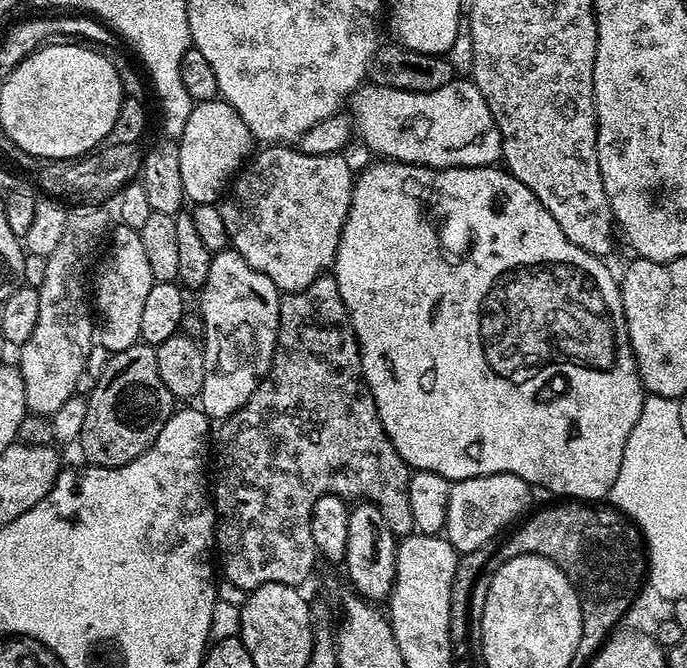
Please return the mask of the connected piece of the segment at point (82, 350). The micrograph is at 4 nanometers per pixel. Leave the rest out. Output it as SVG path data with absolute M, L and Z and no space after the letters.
M95 204L76 206L66 218L66 230L62 234L54 254L47 256L45 278L38 294L38 322L34 334L19 345L18 367L26 386L26 402L29 413L51 418L71 396L77 395L80 379L88 368L88 359L94 348L94 312L90 307L90 273L110 236L110 221L103 207Z

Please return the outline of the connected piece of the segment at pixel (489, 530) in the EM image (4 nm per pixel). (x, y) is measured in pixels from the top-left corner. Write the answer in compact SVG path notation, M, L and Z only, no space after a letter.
M509 472L457 480L449 490L443 535L460 554L478 550L478 546L483 544L492 544L509 525L519 521L529 511L528 503L531 502L532 495L534 492L530 485Z

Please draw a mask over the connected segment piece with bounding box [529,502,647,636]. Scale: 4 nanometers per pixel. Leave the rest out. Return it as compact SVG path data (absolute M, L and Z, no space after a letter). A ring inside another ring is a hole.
M556 502L554 506L537 509L529 516L540 520L546 530L548 548L540 557L554 561L570 578L579 596L579 606L586 617L582 622L582 632L588 628L604 628L607 636L613 635L614 625L607 618L611 606L629 609L643 587L647 575L646 546L639 528L619 511L604 506L581 504L578 502ZM568 556L568 560L564 560Z

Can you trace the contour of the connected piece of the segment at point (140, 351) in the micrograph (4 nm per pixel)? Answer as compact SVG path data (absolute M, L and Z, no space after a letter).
M143 342L136 343L121 352L111 353L107 357L109 359L104 364L104 369L100 372L100 381L92 388L92 393L87 393L86 399L86 422L82 422L82 434L78 441L78 448L84 451L84 456L89 465L97 468L117 468L118 466L126 466L130 462L134 462L134 458L138 458L149 446L154 442L154 438L158 438L158 434L162 434L162 426L166 426L166 422L172 417L174 411L174 398L170 394L170 390L166 390L166 385L162 382L162 377L158 375L158 358L156 357L156 349L151 344Z

